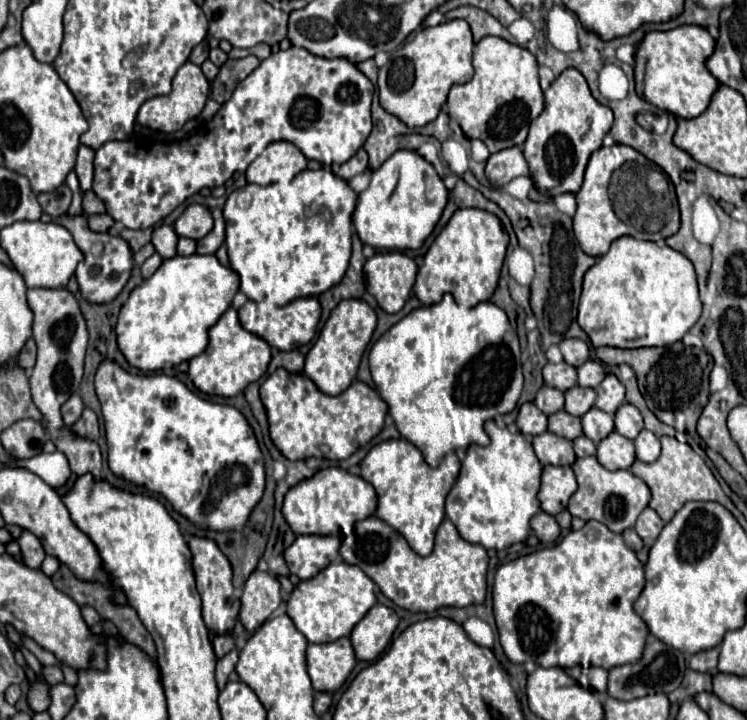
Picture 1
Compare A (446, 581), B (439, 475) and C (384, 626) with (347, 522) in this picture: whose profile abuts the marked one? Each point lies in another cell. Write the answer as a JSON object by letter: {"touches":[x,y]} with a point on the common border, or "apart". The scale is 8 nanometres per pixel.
{"A":{"touches":[356,522]},"B":{"touches":[374,491]},"C":"apart"}

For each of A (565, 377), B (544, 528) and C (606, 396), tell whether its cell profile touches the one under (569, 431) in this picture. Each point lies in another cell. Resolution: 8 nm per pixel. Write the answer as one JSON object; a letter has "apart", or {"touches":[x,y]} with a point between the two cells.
{"A":"apart","B":"apart","C":"apart"}

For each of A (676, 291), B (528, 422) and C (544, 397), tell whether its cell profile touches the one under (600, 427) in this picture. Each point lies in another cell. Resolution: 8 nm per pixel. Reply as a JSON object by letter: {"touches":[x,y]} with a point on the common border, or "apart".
{"A":"apart","B":"apart","C":"apart"}

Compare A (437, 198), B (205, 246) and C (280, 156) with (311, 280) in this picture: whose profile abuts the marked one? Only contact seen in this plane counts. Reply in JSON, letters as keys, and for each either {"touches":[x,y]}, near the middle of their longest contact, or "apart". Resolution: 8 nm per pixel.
{"A":{"touches":[352,215]},"B":{"touches":[224,225]},"C":{"touches":[260,184]}}

